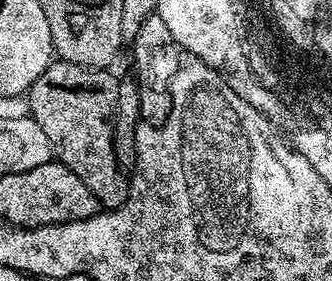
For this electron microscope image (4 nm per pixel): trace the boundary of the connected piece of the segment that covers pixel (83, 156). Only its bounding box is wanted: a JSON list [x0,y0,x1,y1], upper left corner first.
[27,58,131,210]

